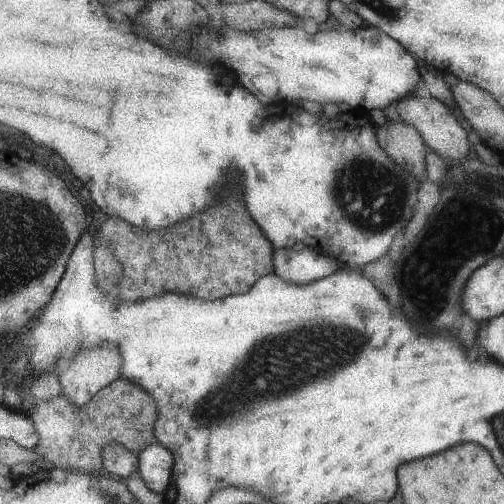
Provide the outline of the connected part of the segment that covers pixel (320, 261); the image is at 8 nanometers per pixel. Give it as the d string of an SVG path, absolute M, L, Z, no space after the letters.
M310 247L301 251L276 249L274 263L277 274L289 282L311 282L337 272L342 266L337 258Z

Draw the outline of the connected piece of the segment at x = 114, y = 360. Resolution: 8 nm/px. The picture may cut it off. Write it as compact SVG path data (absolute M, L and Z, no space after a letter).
M89 350L87 358L81 356L81 360L69 366L69 372L65 372L67 382L63 382L61 374L62 394L73 404L85 406L95 392L119 377L119 356L115 354L115 350Z

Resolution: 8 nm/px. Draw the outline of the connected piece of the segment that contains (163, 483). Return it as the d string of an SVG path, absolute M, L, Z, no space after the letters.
M160 443L151 444L139 455L139 475L155 494L165 495L174 480L174 453Z

